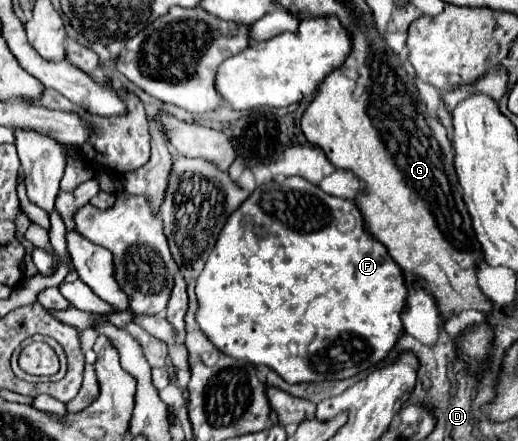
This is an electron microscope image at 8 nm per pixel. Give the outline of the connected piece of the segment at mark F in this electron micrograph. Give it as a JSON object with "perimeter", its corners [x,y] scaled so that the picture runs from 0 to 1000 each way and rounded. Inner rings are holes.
{"perimeter":[[[562,399],[546,404],[542,413],[512,413],[488,431],[488,440],[442,490],[434,503],[419,553],[407,571],[407,580],[396,594],[396,608],[380,635],[380,680],[384,680],[384,703],[380,703],[380,735],[384,744],[403,762],[403,771],[438,807],[454,816],[469,816],[492,830],[515,830],[531,839],[550,866],[558,871],[581,871],[581,866],[627,866],[627,862],[666,862],[678,853],[689,853],[697,844],[716,839],[716,825],[732,825],[743,816],[743,807],[763,789],[766,766],[778,757],[778,730],[774,712],[786,694],[786,649],[778,630],[778,612],[755,590],[747,576],[743,558],[732,553],[728,544],[712,540],[712,531],[701,517],[701,499],[685,467],[674,454],[639,444],[620,435],[608,417],[593,413],[581,399]],[[654,490],[678,494],[654,517]]]}

